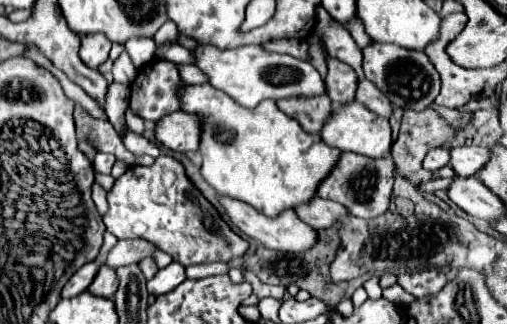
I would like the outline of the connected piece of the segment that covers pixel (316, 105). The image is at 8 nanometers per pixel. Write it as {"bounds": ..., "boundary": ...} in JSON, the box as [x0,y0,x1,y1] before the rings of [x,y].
{"bounds":[277,95,333,133],"boundary":[[[325,95],[325,97],[315,97],[313,101],[305,101],[303,97],[301,99],[285,99],[285,101],[279,101],[277,107],[297,119],[301,123],[301,127],[307,129],[307,133],[321,133],[327,117],[333,113],[333,107],[331,107],[331,99]]]}

